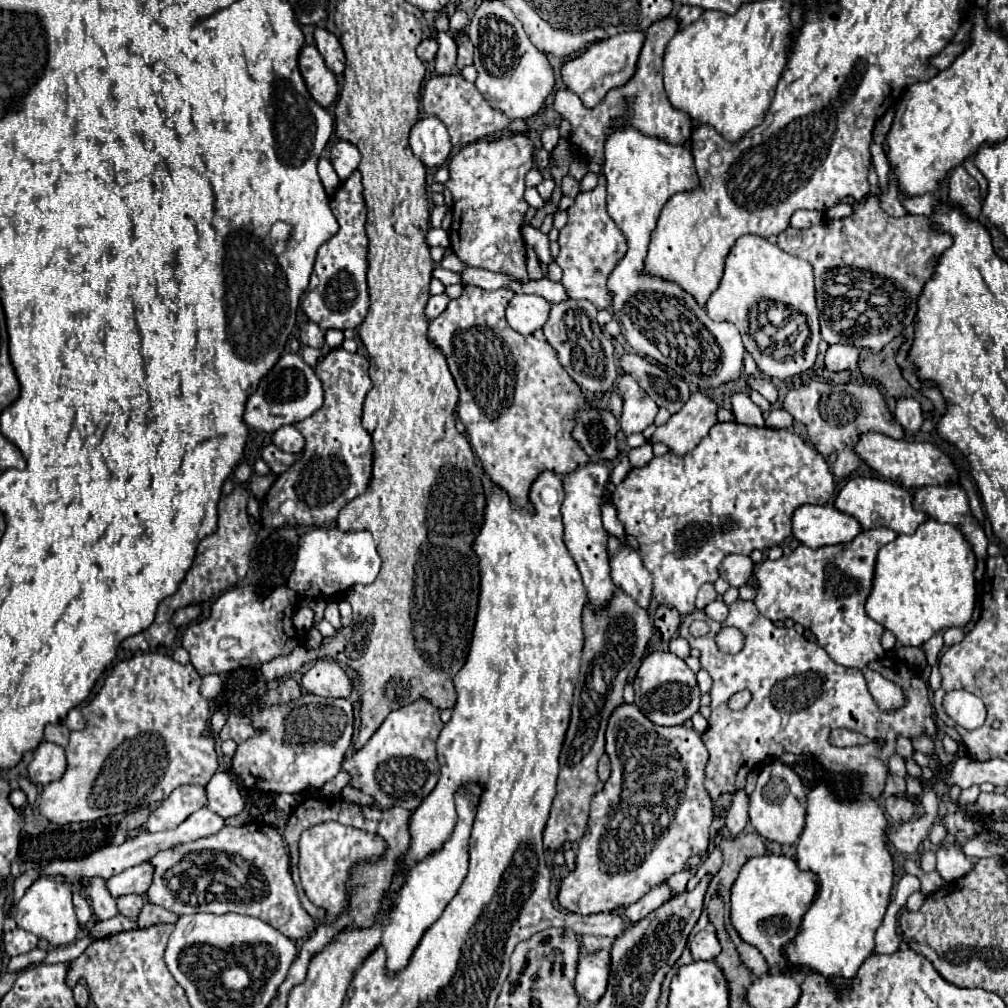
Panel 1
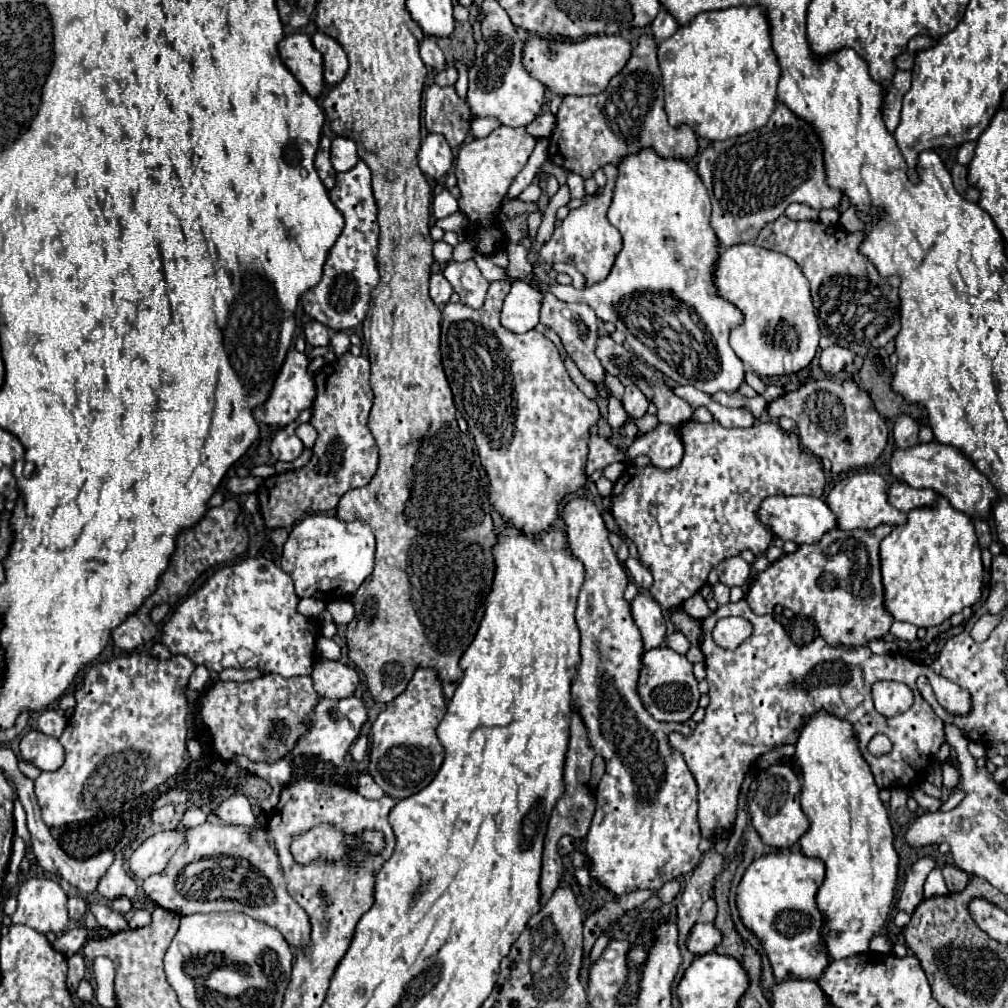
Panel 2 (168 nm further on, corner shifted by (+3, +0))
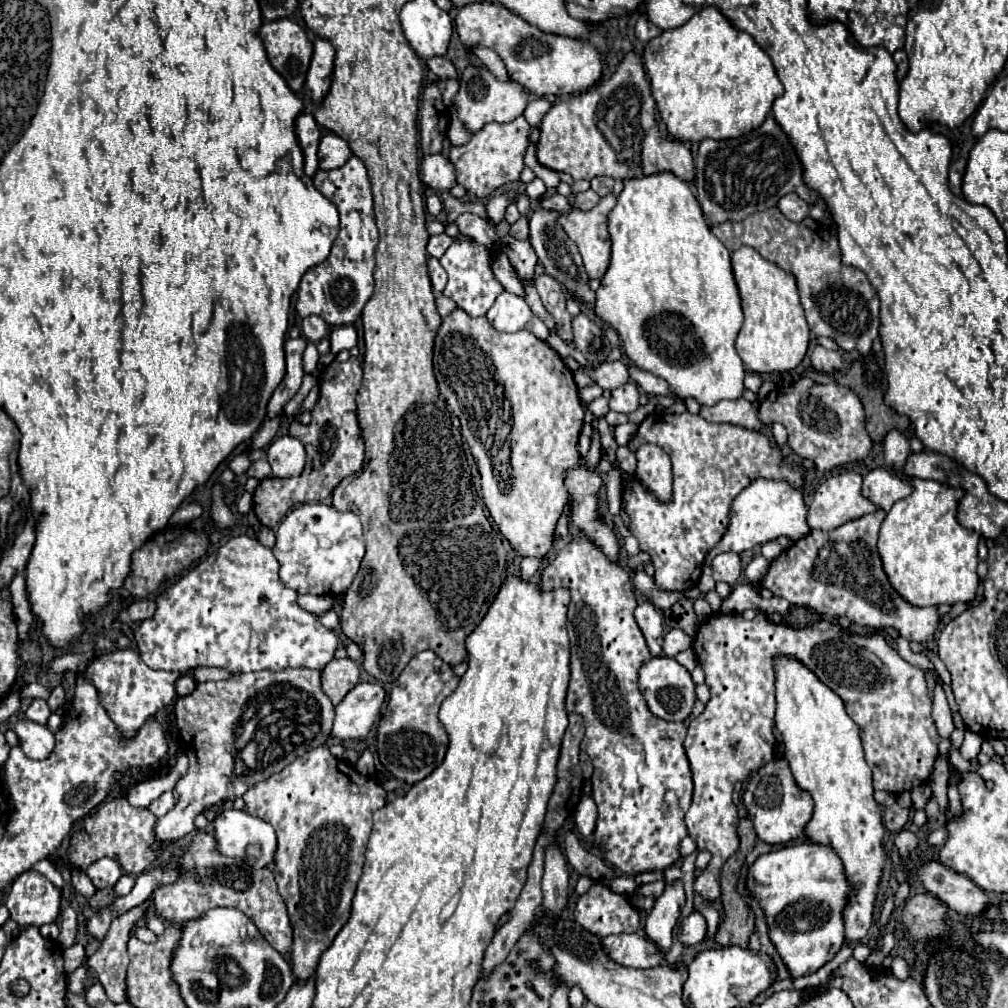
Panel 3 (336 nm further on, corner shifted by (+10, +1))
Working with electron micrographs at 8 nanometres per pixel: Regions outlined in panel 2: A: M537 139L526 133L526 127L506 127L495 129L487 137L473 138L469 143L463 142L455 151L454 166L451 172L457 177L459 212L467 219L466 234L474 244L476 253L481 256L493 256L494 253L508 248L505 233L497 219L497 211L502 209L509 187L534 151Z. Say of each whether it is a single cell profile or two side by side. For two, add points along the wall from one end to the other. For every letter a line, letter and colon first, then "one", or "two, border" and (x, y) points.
A: one

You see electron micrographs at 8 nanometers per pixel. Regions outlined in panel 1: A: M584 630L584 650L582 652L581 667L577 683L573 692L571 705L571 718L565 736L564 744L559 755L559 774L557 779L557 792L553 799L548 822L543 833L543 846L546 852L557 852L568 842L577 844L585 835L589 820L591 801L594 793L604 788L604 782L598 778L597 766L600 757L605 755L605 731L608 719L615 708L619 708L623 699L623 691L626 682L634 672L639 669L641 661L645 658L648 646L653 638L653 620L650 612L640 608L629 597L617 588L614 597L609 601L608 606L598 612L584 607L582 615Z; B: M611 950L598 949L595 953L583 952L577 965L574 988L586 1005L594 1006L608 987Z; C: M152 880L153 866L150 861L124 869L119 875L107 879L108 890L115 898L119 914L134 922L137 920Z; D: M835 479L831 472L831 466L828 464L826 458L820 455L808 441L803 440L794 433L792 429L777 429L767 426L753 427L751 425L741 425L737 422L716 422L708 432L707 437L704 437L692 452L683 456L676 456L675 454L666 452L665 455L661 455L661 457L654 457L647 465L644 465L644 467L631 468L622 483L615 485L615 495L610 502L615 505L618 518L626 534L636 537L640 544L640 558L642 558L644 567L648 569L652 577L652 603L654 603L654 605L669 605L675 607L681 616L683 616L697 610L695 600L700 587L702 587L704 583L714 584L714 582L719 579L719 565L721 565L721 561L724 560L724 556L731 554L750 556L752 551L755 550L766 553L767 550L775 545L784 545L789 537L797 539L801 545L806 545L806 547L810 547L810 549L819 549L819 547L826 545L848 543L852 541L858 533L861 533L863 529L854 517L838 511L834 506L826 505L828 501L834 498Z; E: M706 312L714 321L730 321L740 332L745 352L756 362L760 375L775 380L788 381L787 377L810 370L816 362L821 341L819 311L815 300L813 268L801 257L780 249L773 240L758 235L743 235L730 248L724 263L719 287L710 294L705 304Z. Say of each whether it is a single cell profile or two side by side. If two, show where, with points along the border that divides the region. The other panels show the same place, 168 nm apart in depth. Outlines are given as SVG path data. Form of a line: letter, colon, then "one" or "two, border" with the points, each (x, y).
A: one
B: one
C: two, border (144, 897), (132, 892), (115, 898)
D: two, border (825, 505), (810, 502), (800, 504), (791, 515), (791, 536)
E: one

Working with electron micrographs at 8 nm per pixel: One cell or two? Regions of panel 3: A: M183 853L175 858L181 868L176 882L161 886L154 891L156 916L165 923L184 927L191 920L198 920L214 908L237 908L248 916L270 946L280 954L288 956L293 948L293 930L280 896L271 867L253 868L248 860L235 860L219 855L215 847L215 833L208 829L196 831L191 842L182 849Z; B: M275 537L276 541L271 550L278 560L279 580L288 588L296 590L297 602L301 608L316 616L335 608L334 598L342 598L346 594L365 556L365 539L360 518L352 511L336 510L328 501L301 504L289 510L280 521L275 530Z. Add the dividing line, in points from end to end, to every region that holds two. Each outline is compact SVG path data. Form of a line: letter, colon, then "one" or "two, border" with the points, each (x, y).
A: one
B: two, border (298, 595), (302, 593), (325, 594), (333, 598)

